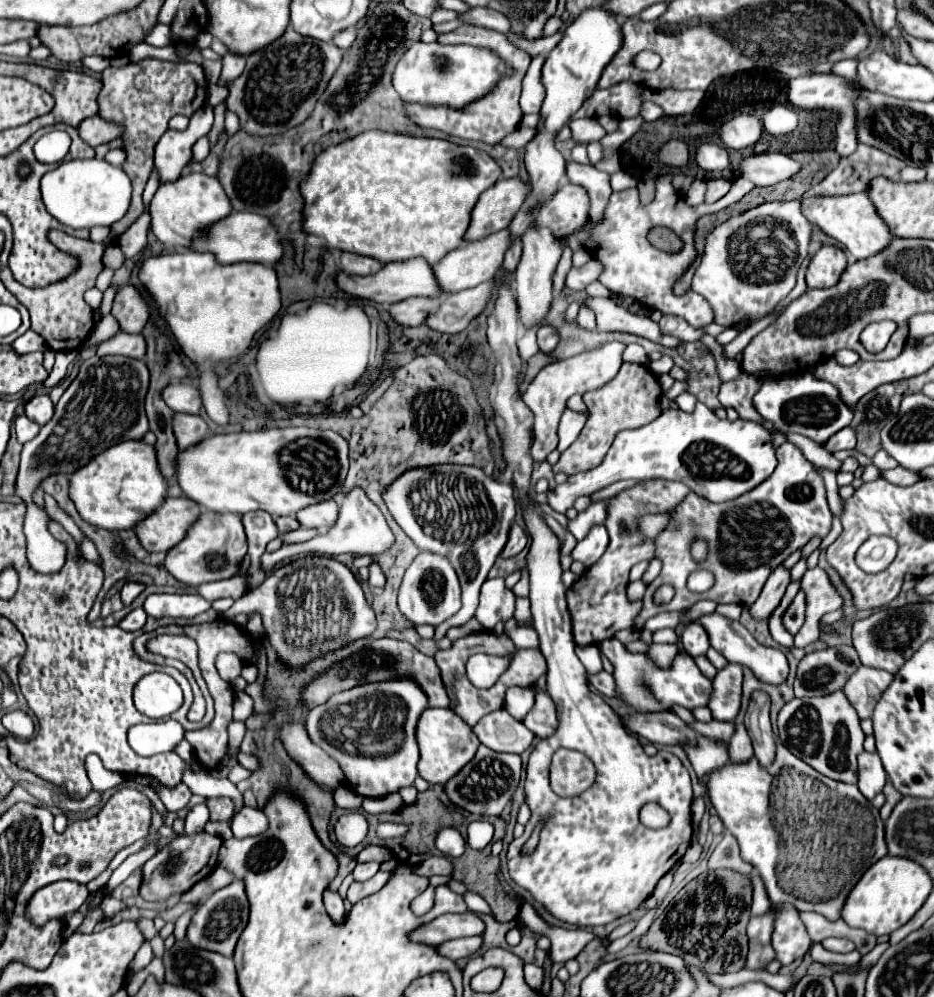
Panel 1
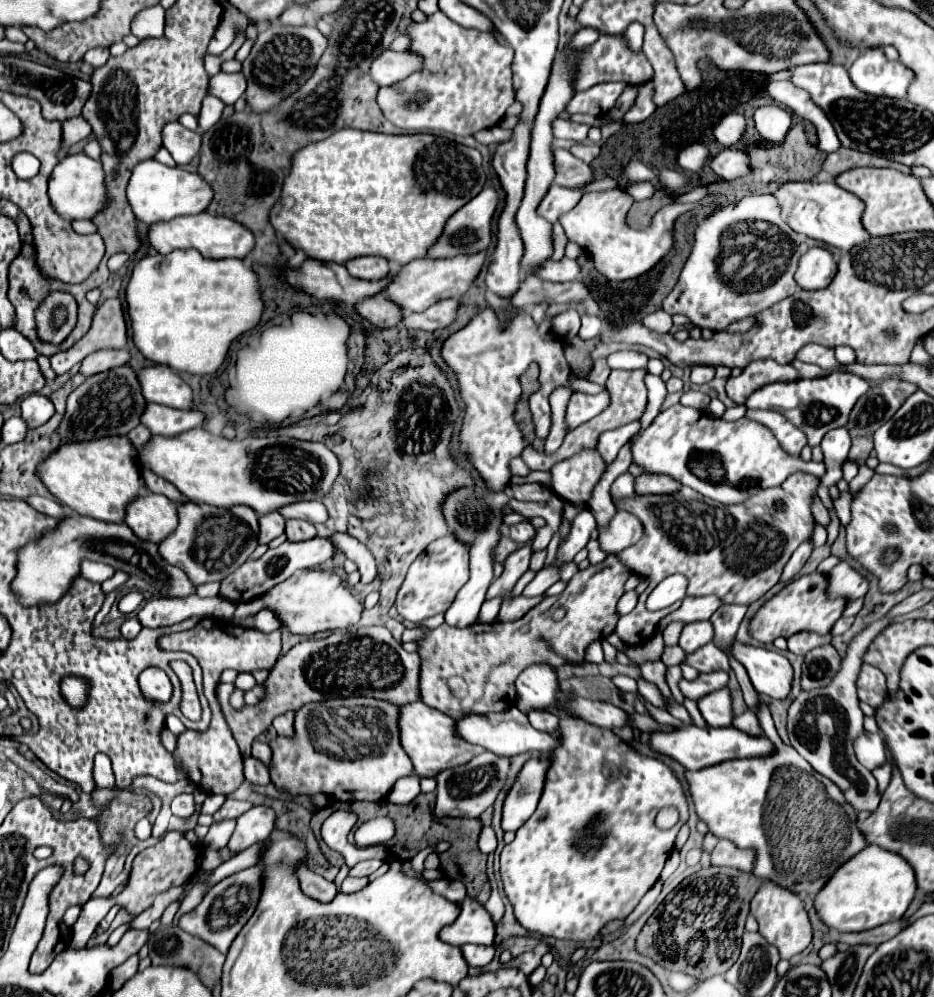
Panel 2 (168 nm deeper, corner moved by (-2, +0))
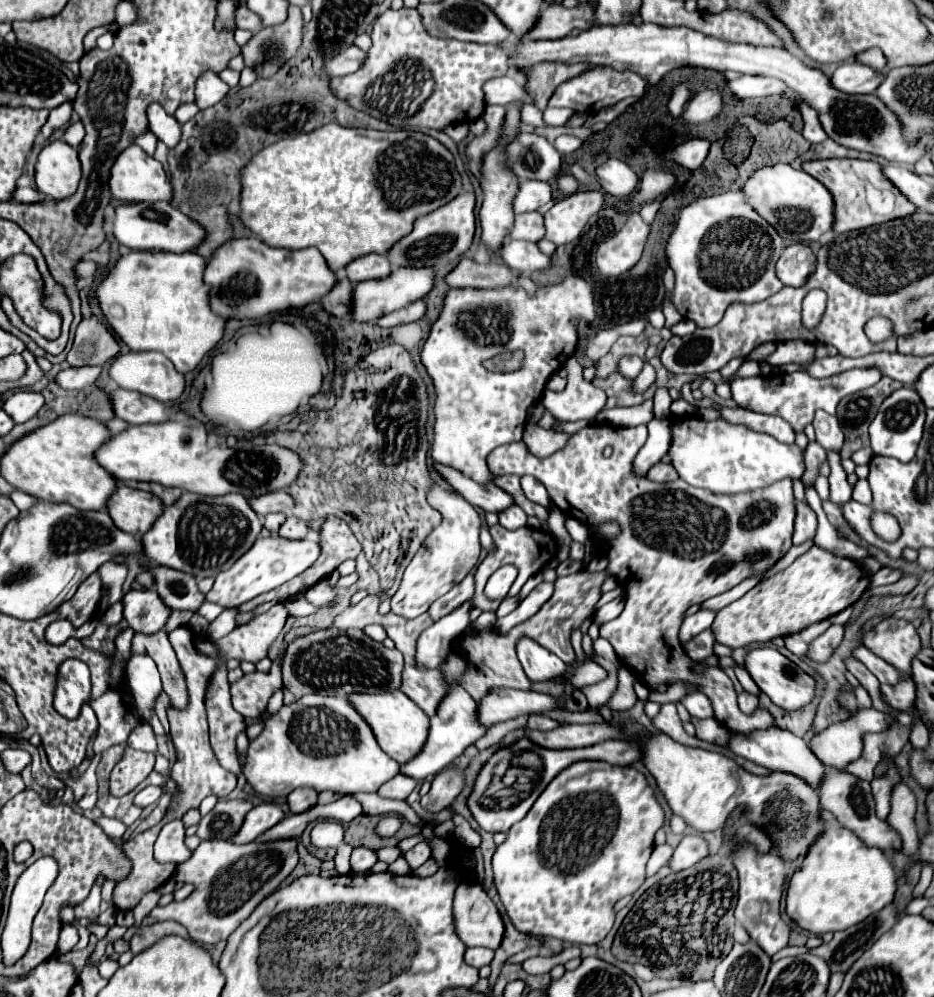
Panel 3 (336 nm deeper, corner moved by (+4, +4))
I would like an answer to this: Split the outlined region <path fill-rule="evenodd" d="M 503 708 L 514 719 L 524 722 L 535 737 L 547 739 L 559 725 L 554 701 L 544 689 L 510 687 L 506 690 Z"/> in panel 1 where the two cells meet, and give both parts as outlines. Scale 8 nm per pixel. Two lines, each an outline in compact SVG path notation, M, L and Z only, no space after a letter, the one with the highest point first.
M510 687L506 690L503 708L514 719L523 722L535 703L535 687Z
M535 687L534 706L524 717L523 722L535 737L547 739L554 735L559 725L558 712L546 690Z

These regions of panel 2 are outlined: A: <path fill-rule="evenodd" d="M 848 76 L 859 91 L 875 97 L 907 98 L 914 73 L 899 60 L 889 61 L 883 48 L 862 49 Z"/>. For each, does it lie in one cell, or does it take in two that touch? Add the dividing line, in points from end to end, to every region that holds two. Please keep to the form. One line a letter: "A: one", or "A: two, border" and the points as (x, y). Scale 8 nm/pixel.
A: one

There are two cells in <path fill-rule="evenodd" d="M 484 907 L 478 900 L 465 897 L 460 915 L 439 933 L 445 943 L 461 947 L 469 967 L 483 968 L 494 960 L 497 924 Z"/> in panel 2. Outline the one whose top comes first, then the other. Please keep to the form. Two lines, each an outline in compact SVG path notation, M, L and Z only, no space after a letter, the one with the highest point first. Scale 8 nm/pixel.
M467 896L463 899L460 915L451 925L443 927L439 938L454 946L495 944L497 924L483 903Z
M466 944L461 946L465 961L469 967L483 968L494 960L495 947L493 945L484 946L476 944Z

